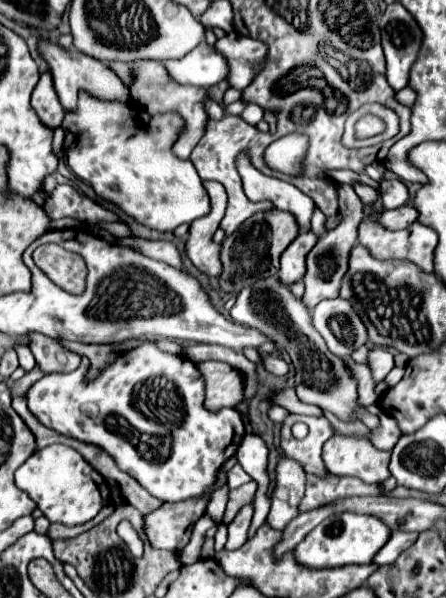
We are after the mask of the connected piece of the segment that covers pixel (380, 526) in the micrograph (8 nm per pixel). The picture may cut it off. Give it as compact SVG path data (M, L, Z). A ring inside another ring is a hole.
M340 513L324 519L312 533L308 533L302 543L296 545L296 559L306 567L340 567L340 565L362 565L372 563L374 555L386 545L390 539L390 527L384 521L372 515L362 513Z

